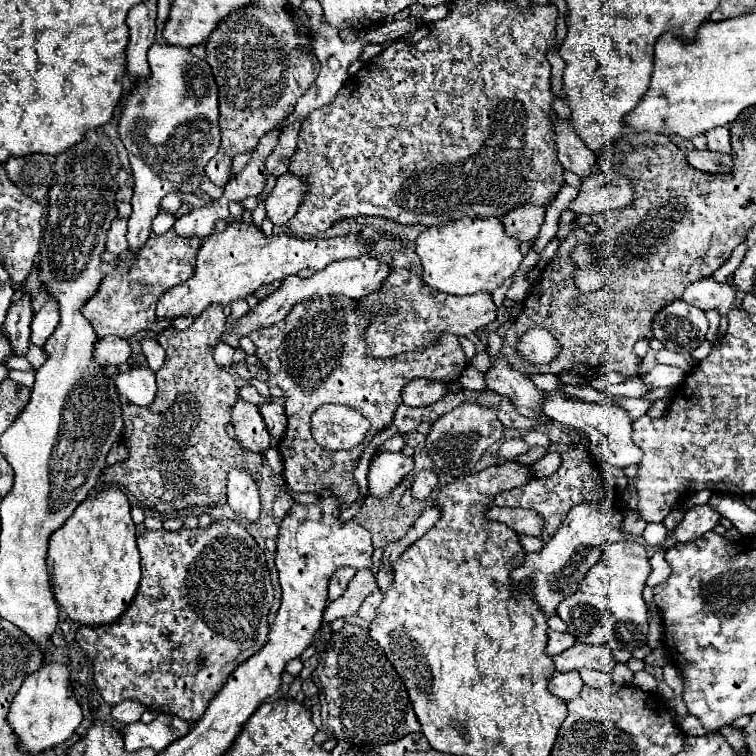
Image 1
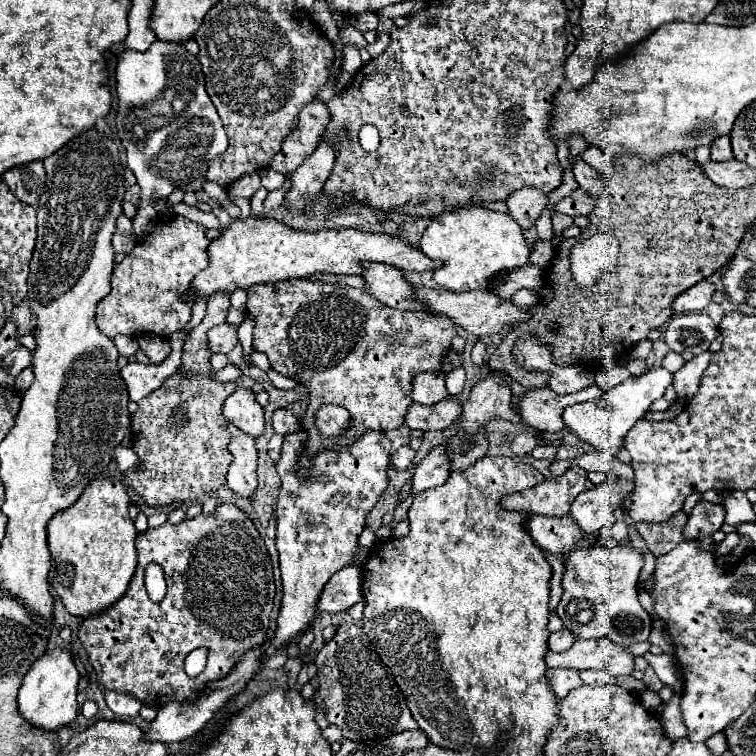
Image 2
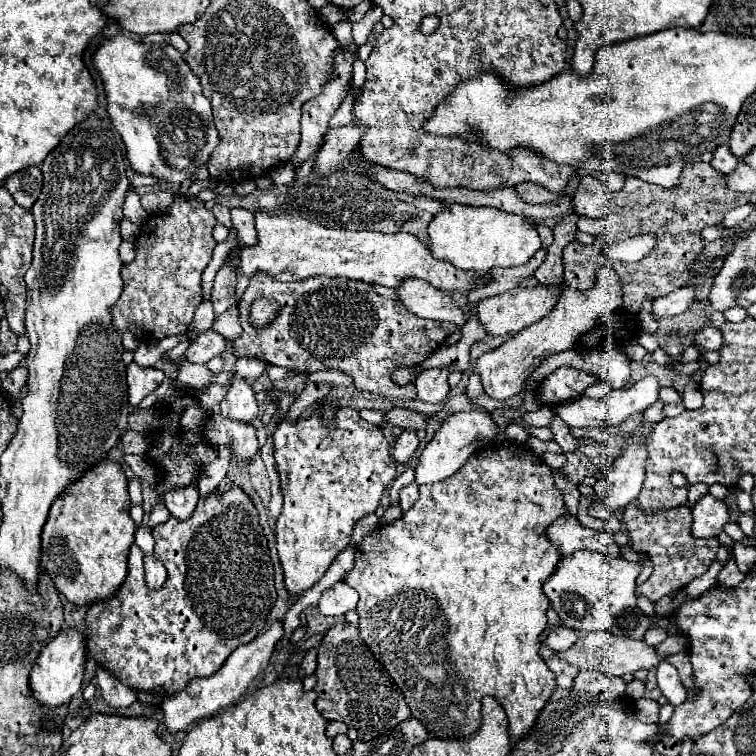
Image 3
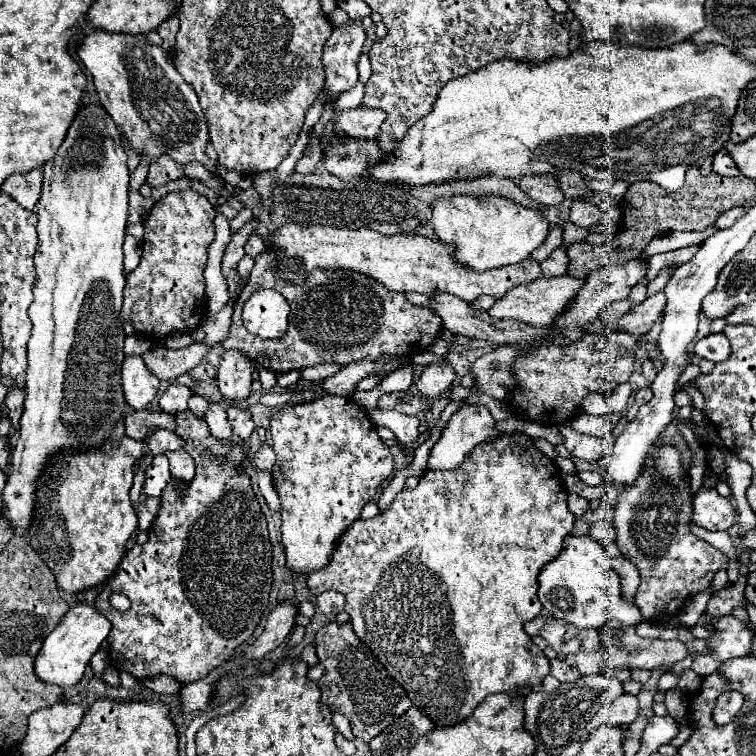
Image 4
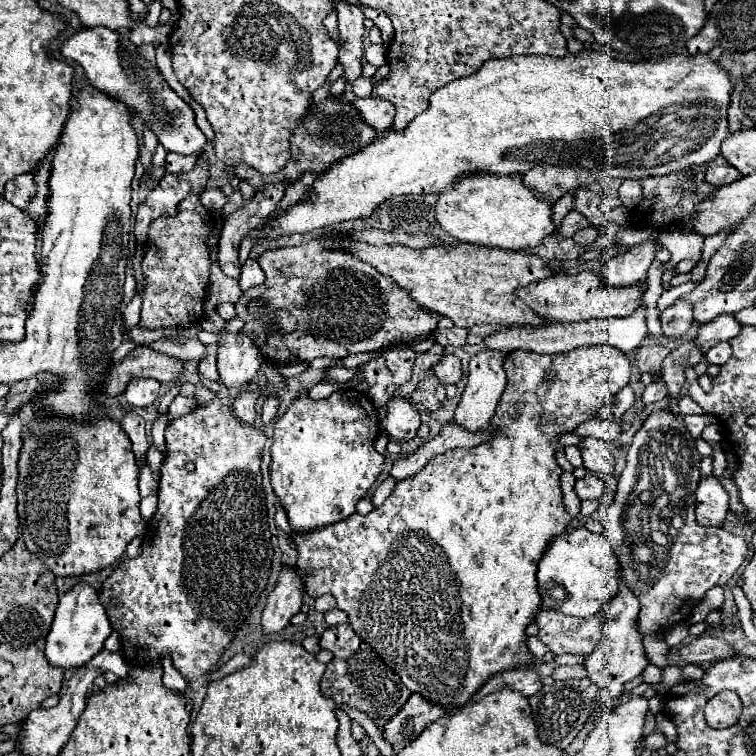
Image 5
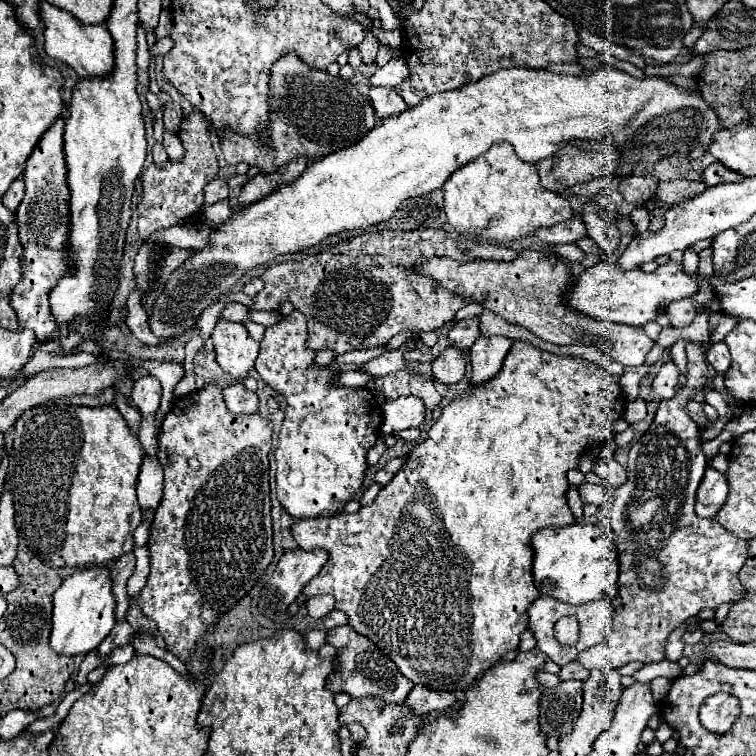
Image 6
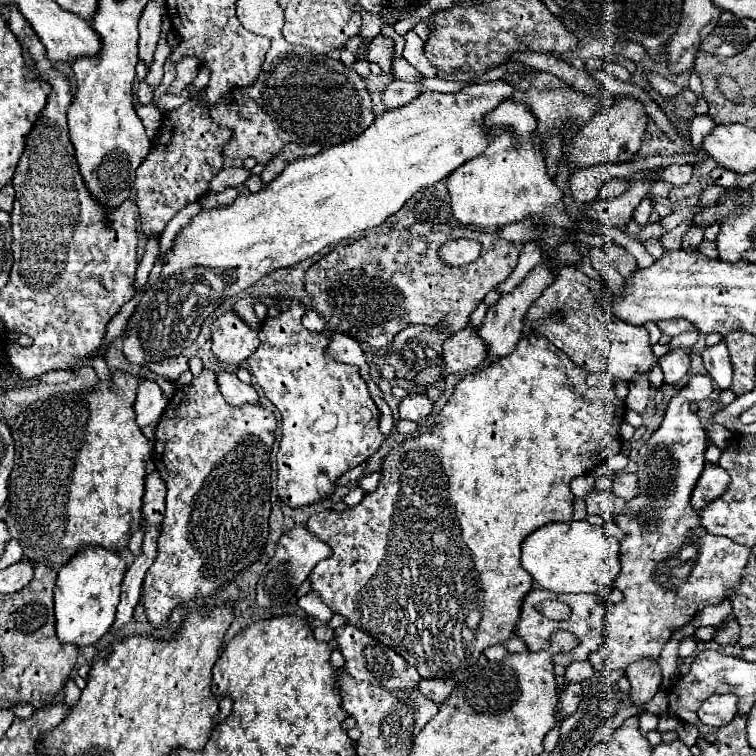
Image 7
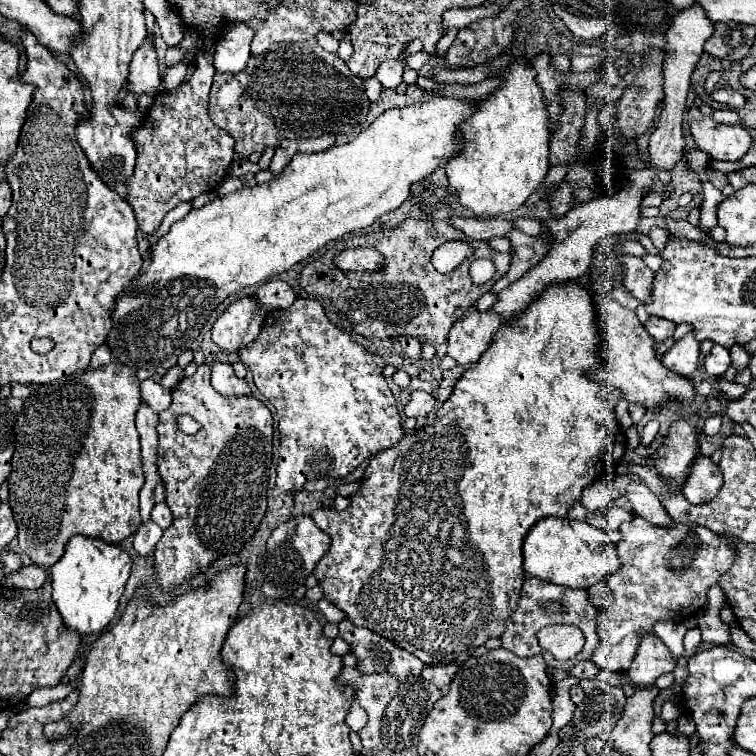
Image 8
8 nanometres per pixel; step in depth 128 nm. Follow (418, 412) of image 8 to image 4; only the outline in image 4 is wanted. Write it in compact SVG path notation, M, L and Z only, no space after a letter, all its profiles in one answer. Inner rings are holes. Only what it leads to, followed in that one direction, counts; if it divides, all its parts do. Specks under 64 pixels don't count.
M378 408L372 410L368 416L370 416L370 420L374 420L374 424L388 426L394 432L398 442L412 444L418 438L418 424L420 422L416 416L408 416L398 410L378 410Z

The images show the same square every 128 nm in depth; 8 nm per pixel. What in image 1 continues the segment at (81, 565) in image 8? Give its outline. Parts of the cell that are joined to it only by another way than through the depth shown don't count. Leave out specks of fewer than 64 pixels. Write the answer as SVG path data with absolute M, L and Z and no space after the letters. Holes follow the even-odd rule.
M48 662L32 672L10 706L8 722L14 728L24 752L38 754L66 742L82 722L82 708L70 690L70 668L60 662Z

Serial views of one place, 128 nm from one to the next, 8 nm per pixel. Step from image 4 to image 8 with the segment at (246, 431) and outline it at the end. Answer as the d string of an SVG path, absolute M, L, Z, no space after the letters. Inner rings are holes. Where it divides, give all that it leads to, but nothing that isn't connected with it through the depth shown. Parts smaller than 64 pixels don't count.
M212 362L212 386L224 396L250 396L252 390L244 378L238 378L228 362Z

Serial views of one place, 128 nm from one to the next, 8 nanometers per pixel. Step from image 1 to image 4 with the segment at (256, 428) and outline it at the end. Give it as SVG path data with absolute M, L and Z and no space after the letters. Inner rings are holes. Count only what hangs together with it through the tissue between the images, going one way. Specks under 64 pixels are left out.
M224 350L218 366L218 388L230 400L246 400L250 396L254 364L240 350Z

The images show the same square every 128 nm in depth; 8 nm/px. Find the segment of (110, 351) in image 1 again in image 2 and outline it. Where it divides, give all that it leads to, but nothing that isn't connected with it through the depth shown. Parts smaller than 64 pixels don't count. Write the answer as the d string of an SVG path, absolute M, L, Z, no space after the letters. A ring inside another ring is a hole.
M120 334L118 336L115 336L112 341L114 342L119 355L121 356L132 356L139 349L139 344L136 338L134 338L133 336Z

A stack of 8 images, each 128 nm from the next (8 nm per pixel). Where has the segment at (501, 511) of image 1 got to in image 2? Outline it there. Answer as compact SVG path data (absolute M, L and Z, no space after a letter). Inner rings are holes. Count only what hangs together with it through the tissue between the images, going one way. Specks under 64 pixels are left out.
M534 514L530 516L526 528L530 536L536 538L536 544L554 556L560 556L572 550L580 540L584 540L584 532L576 526L570 514L560 516L560 518Z

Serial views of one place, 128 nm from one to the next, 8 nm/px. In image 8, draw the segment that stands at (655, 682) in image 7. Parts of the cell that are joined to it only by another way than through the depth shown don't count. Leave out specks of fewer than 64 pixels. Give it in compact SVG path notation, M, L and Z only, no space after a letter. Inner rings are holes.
M640 632L640 646L627 671L632 682L640 688L648 688L654 680L666 672L672 672L676 666L676 656L668 646L652 632Z

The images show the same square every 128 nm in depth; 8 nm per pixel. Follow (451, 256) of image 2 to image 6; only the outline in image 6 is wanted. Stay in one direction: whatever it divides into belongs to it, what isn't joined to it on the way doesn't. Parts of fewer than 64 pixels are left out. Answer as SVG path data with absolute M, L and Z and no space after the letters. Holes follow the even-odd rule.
M496 142L492 148L482 154L480 158L474 158L460 170L456 170L444 184L444 210L448 216L448 222L462 234L462 236L474 236L478 240L492 240L496 244L510 244L518 238L532 236L534 230L546 226L554 226L560 222L566 222L574 218L570 202L552 190L542 188L536 166L522 162L516 154L512 144L508 142Z

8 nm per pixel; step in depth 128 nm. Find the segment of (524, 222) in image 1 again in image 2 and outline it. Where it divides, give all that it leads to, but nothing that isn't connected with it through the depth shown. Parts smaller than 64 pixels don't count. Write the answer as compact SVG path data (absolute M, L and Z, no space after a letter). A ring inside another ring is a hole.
M522 188L522 190L512 192L506 198L506 204L508 204L510 216L518 224L522 224L522 228L526 230L526 228L530 228L536 222L536 218L546 208L548 196L544 192L540 192L538 188Z

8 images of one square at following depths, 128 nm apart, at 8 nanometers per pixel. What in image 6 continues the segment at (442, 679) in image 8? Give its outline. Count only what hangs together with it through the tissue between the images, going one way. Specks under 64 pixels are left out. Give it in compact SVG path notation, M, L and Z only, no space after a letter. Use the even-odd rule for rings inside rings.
M414 686L414 690L408 694L406 702L412 706L416 714L428 714L436 710L446 710L456 702L454 692L440 692L440 690L430 690L424 686Z

